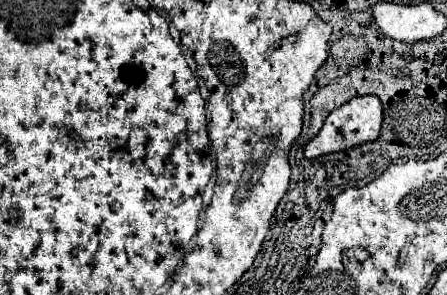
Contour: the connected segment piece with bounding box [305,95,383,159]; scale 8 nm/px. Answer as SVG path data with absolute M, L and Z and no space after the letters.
M375 95L355 97L349 103L337 107L333 113L329 113L321 131L305 145L305 157L315 159L315 157L321 157L321 155L327 155L327 153L345 151L345 149L375 141L379 137L381 121L383 121L383 109L381 109L381 101Z

